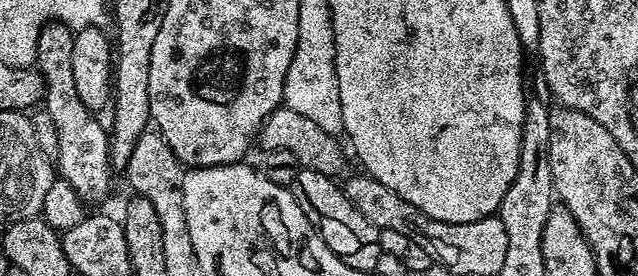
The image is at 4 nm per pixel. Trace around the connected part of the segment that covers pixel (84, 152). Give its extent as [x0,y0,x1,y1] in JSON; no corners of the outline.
[36,25,110,203]

